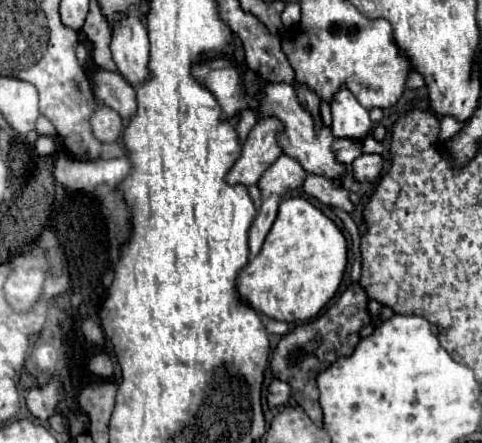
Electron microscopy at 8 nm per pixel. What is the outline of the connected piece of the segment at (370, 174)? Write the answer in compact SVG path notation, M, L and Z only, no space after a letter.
M362 154L352 164L352 174L356 180L374 182L384 168L386 158L382 154Z

